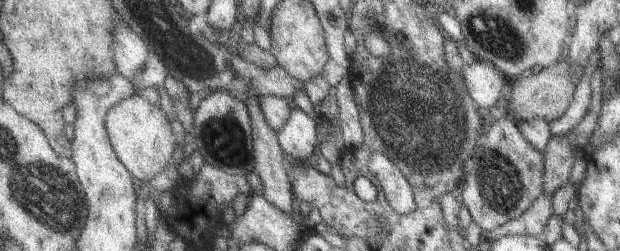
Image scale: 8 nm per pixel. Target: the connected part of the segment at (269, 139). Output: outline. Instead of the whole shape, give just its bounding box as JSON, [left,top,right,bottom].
[244,92,294,215]

